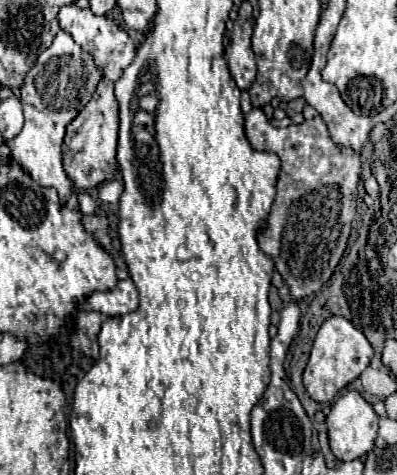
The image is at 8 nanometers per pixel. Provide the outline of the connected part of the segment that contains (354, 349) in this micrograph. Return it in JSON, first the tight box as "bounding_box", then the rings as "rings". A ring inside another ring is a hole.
{"bounding_box":[303,315,373,403],"rings":[[[339,315],[329,317],[321,325],[321,329],[313,341],[311,357],[303,371],[303,383],[305,383],[307,393],[317,403],[329,403],[337,395],[339,389],[343,389],[347,383],[357,379],[361,375],[361,371],[365,371],[369,367],[371,357],[373,357],[371,343],[351,321],[347,321],[345,317],[339,317]]]}

